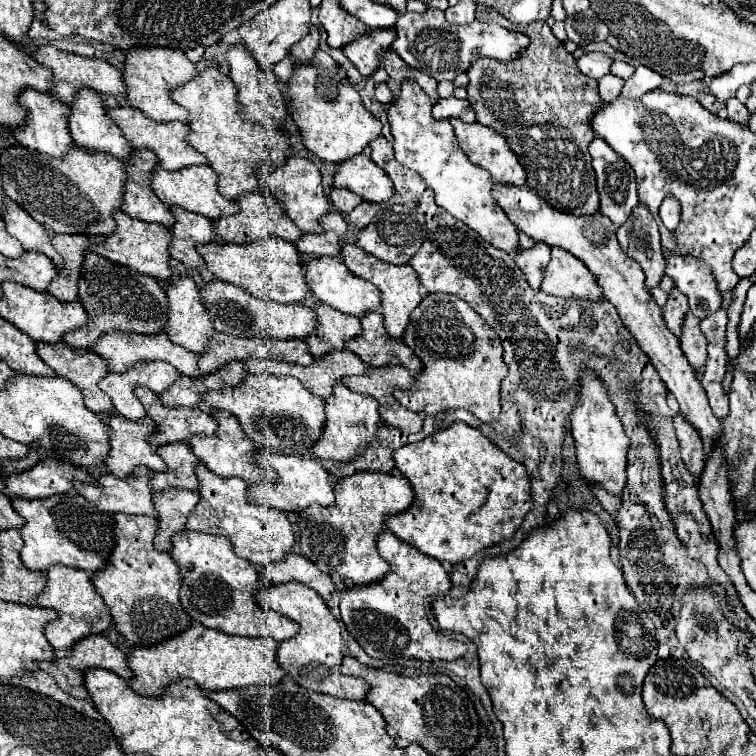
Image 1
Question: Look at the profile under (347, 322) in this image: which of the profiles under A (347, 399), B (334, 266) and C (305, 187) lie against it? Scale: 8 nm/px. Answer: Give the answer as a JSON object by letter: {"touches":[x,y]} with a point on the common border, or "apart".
{"A":"apart","B":{"touches":[339,310]},"C":"apart"}

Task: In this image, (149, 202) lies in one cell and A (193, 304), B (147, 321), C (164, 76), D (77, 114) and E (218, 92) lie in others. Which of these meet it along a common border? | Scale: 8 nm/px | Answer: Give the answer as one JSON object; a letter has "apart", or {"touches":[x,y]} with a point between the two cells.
{"A":"apart","B":"apart","C":"apart","D":{"touches":[129,155]},"E":"apart"}

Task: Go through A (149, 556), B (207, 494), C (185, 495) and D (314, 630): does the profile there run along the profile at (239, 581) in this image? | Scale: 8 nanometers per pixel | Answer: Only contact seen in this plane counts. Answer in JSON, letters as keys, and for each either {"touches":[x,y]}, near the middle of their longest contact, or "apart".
{"A":{"touches":[179,587]},"B":{"touches":[228,541]},"C":{"touches":[171,537]},"D":{"touches":[277,612]}}

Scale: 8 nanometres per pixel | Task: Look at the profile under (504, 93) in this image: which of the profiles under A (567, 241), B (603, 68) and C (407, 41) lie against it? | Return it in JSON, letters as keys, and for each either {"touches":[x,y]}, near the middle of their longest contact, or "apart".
{"A":{"touches":[555,207]},"B":{"touches":[583,73]},"C":{"touches":[505,62]}}

